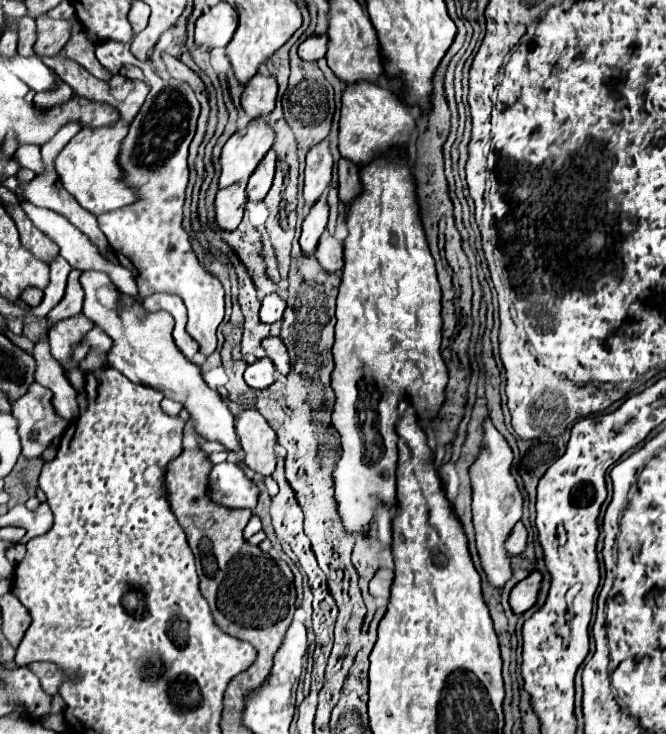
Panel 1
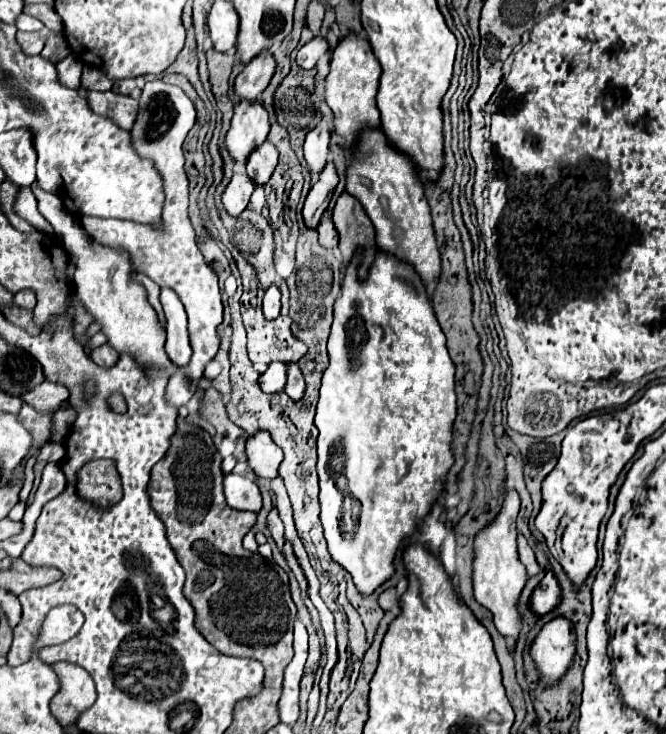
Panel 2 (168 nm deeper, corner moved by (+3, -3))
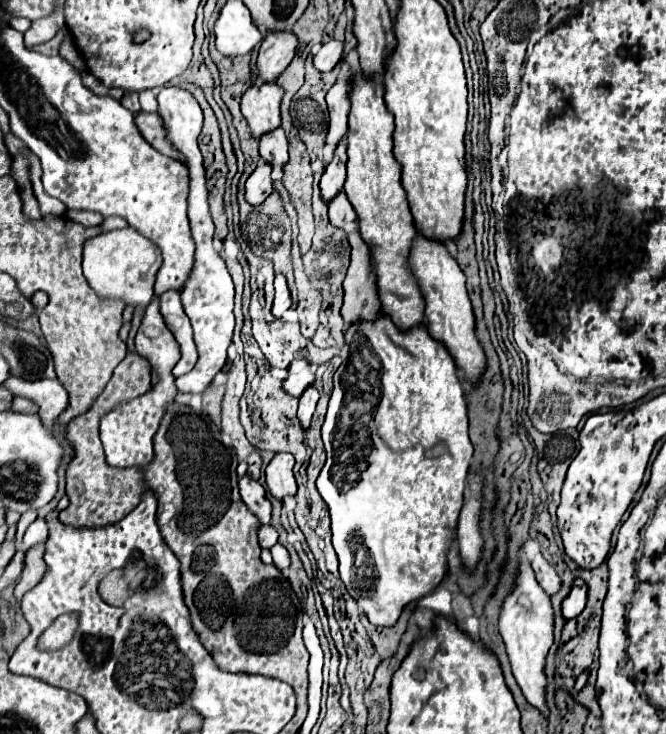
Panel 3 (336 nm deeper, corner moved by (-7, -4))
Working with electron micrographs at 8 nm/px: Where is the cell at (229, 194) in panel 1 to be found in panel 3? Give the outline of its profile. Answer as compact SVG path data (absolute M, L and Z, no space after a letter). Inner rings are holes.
M261 162L251 176L247 178L245 184L245 198L249 204L257 204L263 202L269 194L273 192L273 184L271 184L271 166L267 162Z

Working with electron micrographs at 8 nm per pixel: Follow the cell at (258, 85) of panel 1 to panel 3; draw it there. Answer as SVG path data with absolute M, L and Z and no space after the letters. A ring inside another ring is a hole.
M267 32L259 46L259 76L265 82L275 82L293 60L297 44L299 40L293 32Z

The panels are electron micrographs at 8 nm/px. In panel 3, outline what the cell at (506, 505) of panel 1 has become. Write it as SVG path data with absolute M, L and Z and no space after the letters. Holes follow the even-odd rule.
M523 550L519 552L519 568L521 572L519 572L517 584L501 608L499 632L503 636L503 642L513 666L513 676L519 688L523 690L523 696L527 698L527 702L531 702L533 708L537 708L547 718L549 708L545 702L545 694L547 694L545 658L553 644L553 608L547 594L543 594L543 588L535 582L535 574Z

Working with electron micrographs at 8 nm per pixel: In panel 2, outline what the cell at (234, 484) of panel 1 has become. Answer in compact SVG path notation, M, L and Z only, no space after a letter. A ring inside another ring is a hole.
M225 473L223 491L227 505L243 511L259 511L261 509L261 491L255 481L249 481L237 473Z

